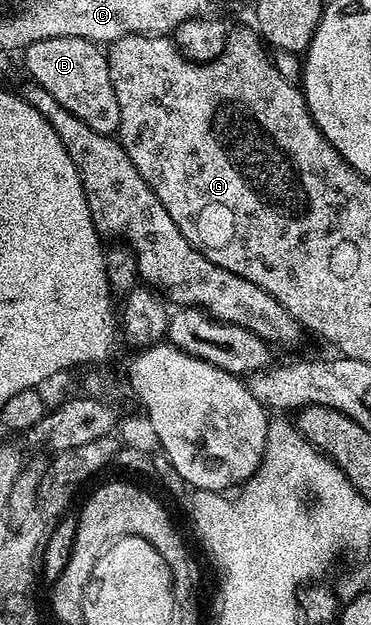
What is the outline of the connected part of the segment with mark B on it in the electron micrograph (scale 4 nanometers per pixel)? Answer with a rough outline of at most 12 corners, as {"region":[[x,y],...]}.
{"region":[[82,37],[24,48],[31,82],[98,133],[119,132],[108,56]]}

